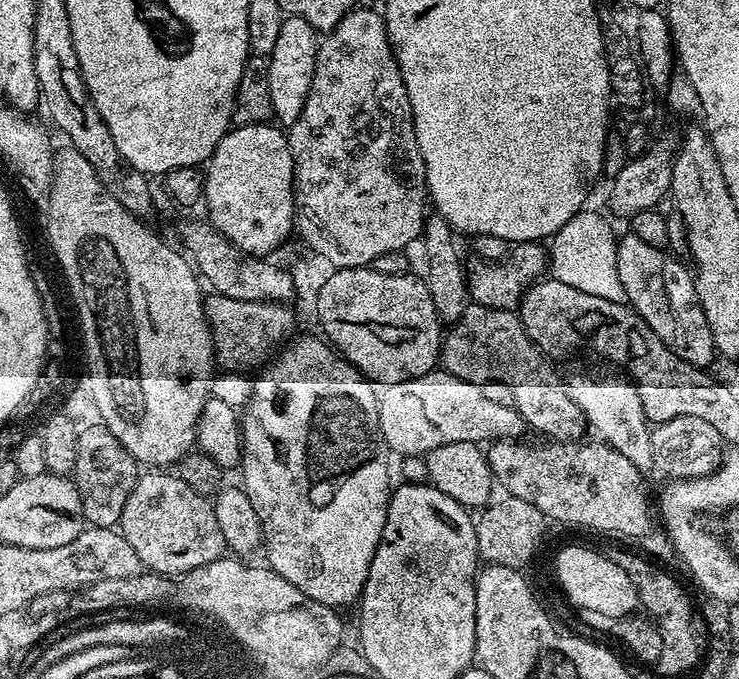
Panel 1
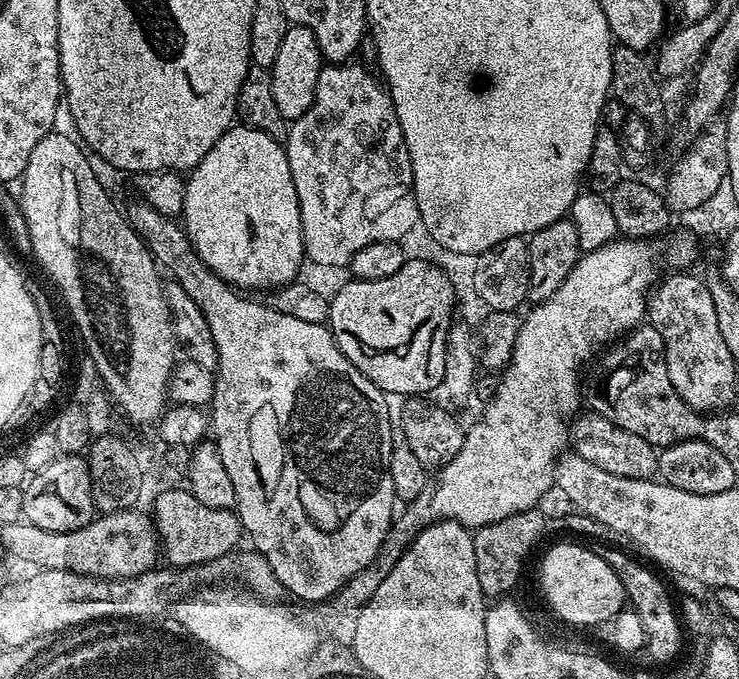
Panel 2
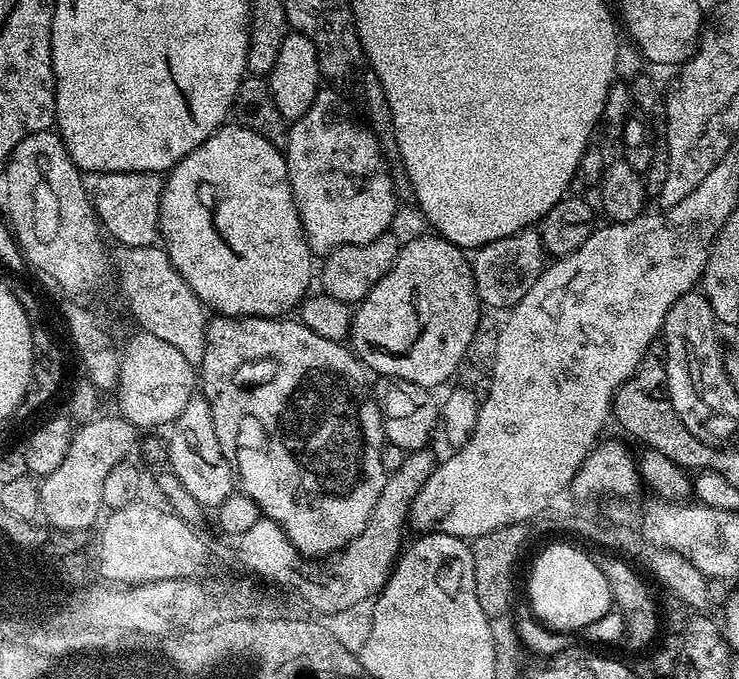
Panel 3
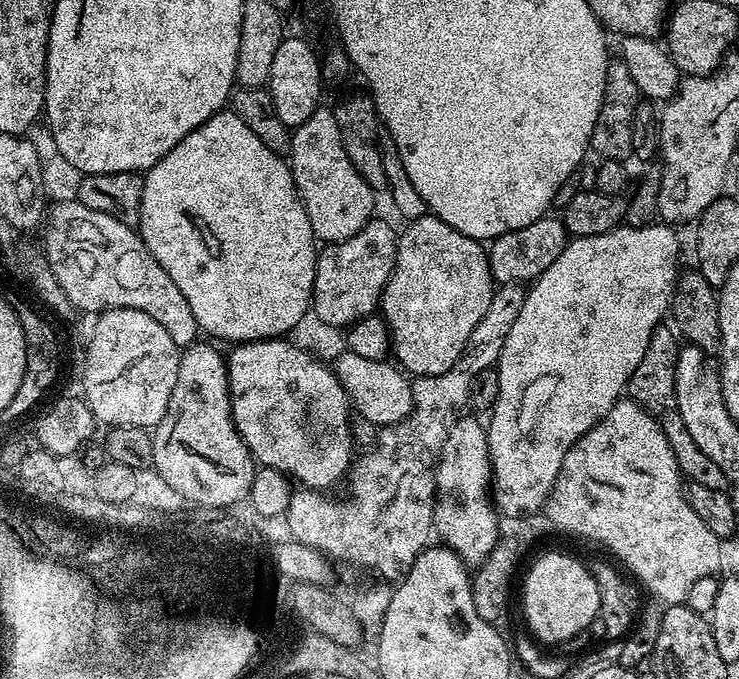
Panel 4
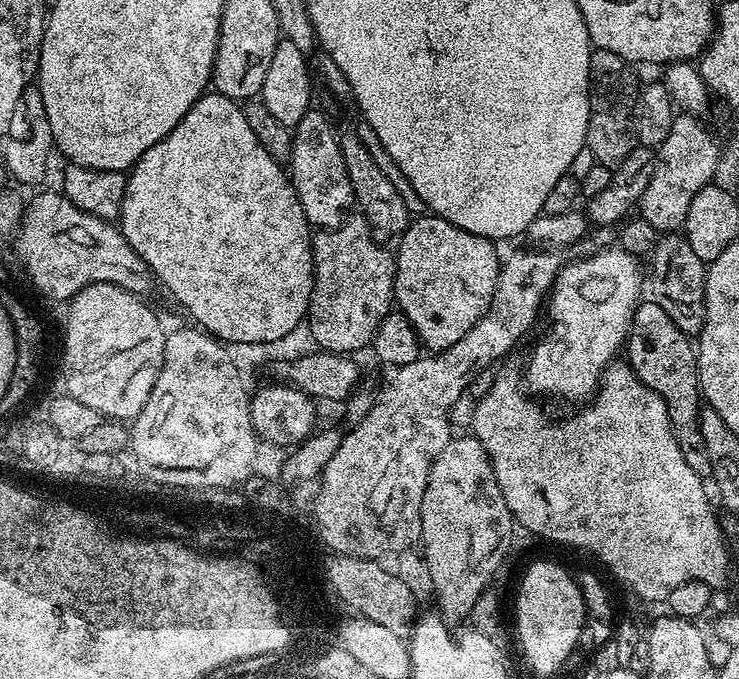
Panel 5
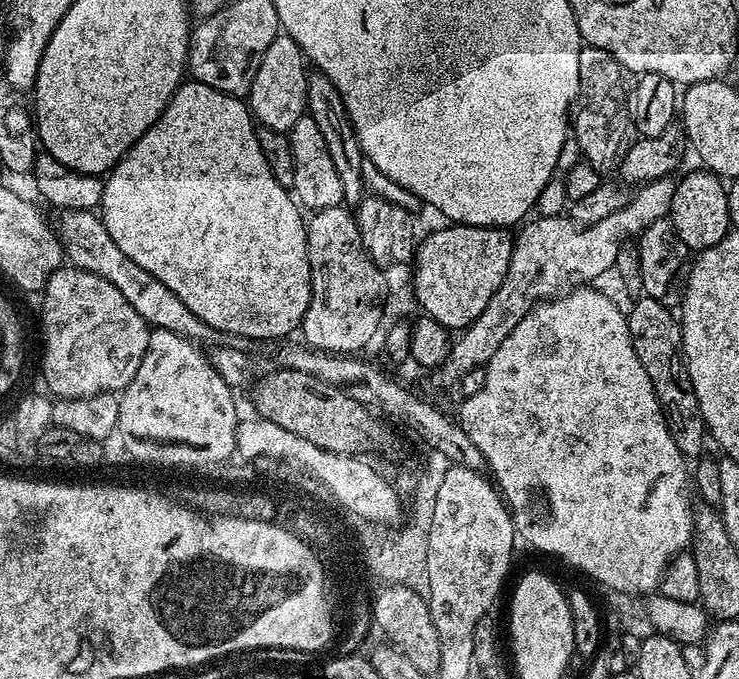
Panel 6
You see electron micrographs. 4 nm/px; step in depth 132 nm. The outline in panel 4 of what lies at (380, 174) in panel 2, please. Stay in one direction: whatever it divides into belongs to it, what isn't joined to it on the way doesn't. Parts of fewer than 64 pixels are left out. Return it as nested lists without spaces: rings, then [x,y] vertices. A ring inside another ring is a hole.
[[[331,107],[316,108],[314,114],[292,132],[290,167],[296,192],[317,241],[325,245],[337,244],[358,234],[358,230],[373,219],[372,207],[376,204],[377,193],[350,162]]]

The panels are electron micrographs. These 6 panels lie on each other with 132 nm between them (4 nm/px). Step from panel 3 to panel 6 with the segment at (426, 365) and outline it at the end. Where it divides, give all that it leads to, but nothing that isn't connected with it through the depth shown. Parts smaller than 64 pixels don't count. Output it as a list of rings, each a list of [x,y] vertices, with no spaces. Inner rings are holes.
[[[449,223],[419,241],[414,253],[412,284],[423,315],[449,330],[463,330],[486,310],[502,286],[510,266],[514,236],[506,228],[483,228]]]

